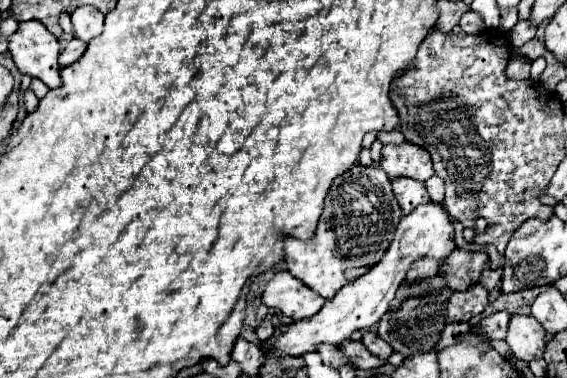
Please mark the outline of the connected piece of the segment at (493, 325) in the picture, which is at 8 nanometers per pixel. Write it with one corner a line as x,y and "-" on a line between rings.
496,312
488,318
482,320
482,328
492,336
492,338
506,338
506,328
510,322
510,314
508,312

